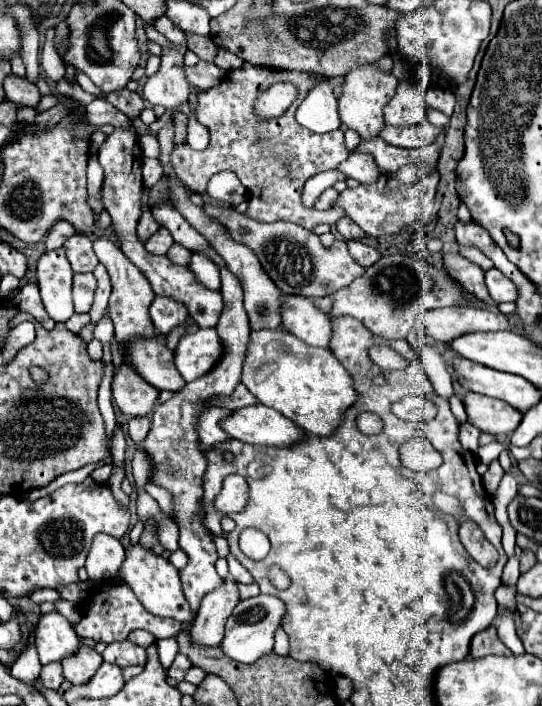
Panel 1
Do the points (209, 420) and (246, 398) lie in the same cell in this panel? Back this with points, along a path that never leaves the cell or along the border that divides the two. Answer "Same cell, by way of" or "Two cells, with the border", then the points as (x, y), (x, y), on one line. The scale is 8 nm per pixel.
Two cells, with the border (211, 405), (227, 408), (231, 411), (234, 411)

